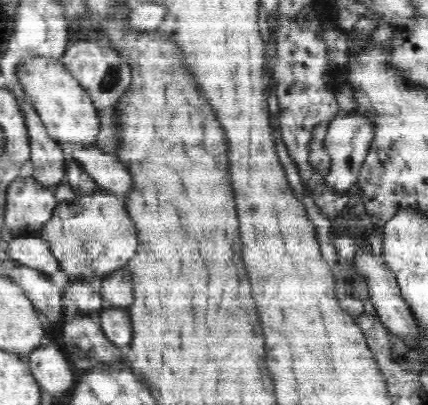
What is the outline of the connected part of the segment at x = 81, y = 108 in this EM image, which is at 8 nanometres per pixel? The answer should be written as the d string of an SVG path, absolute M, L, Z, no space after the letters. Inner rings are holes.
M47 58L29 59L23 61L18 75L31 105L53 139L60 143L90 145L97 141L97 135L101 130L100 111L91 102L90 95L62 63Z

